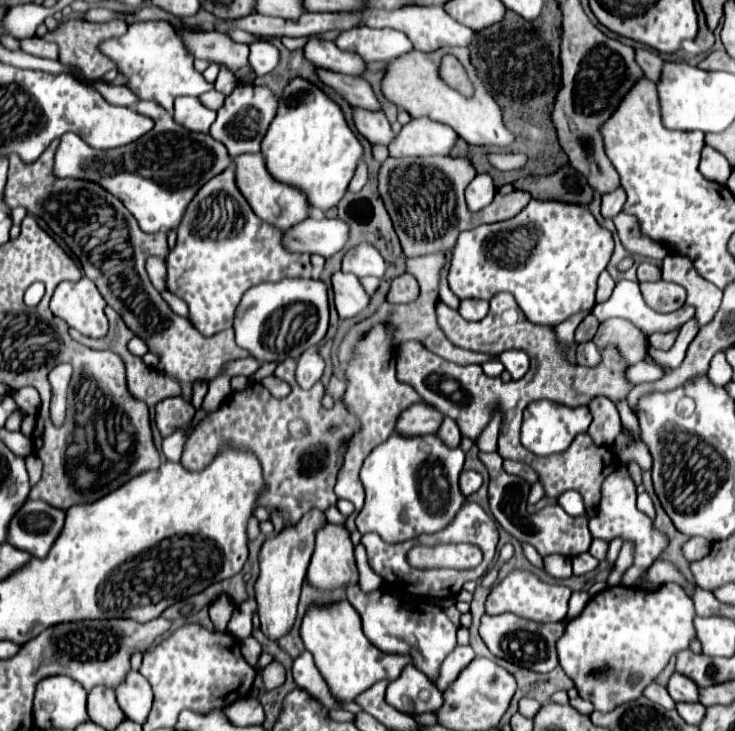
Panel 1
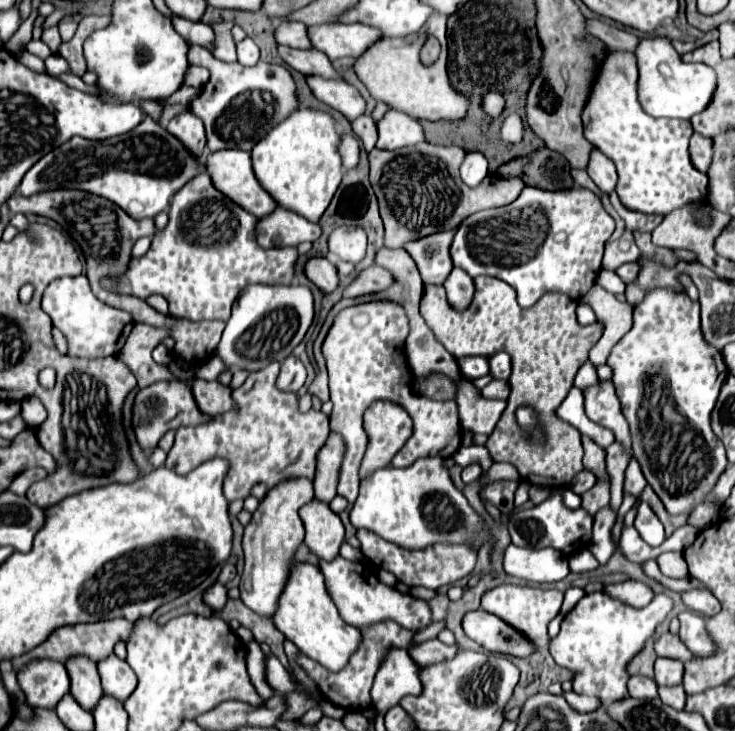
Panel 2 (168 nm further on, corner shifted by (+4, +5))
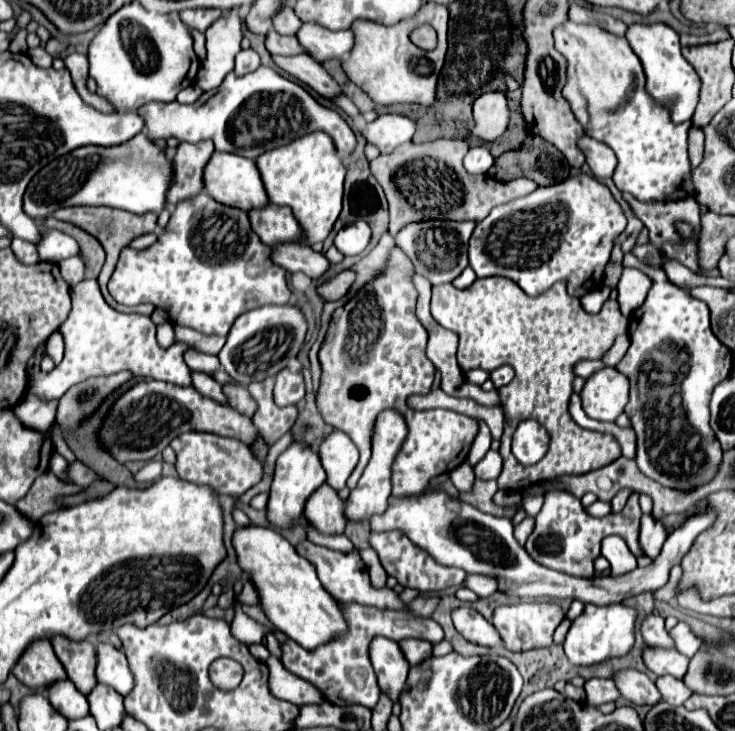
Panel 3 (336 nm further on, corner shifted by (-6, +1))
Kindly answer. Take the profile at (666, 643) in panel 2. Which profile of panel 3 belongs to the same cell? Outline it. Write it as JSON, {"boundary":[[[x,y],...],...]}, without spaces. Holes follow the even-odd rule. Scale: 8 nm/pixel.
{"boundary":[[[650,614],[642,624],[642,636],[652,648],[676,648],[670,632],[664,626],[664,618],[658,614]]]}

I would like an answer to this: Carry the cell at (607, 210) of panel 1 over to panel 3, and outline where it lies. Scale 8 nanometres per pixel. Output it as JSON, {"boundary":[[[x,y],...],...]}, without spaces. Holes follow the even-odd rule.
{"boundary":[[[586,136],[582,140],[582,148],[586,152],[584,154],[586,156],[586,164],[592,170],[592,174],[596,178],[612,178],[614,168],[618,164],[614,152],[606,144],[602,144],[598,140],[592,140],[590,136]]]}

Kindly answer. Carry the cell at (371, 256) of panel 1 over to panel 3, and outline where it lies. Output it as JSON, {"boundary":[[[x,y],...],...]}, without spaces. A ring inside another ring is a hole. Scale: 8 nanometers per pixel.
{"boundary":[[[358,220],[356,224],[348,224],[348,228],[342,228],[336,238],[334,238],[334,246],[344,254],[344,256],[358,256],[366,250],[368,242],[370,242],[370,228],[368,224],[364,224],[364,220]]]}

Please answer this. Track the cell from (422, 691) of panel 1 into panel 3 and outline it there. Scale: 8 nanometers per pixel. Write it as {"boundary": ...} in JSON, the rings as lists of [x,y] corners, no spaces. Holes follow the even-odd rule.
{"boundary":[[[384,638],[372,640],[372,666],[378,678],[380,692],[386,694],[392,702],[398,702],[400,696],[410,690],[410,664],[396,642]]]}

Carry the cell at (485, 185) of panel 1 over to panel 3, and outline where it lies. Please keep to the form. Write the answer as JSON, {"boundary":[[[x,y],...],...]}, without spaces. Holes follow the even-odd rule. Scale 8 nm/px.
{"boundary":[[[484,146],[470,148],[468,156],[464,158],[464,166],[470,174],[488,174],[488,170],[494,166],[494,158]]]}

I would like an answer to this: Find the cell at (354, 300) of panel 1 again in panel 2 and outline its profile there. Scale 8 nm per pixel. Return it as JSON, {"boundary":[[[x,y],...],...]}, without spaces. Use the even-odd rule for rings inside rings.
{"boundary":[[[310,258],[304,264],[304,274],[312,284],[322,288],[324,292],[332,292],[338,286],[338,272],[334,264],[326,258]]]}

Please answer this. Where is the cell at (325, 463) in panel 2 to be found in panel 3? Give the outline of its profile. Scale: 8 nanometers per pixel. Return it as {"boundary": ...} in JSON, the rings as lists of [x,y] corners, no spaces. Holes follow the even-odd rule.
{"boundary":[[[334,428],[332,434],[320,444],[318,454],[328,476],[326,484],[330,484],[334,490],[342,490],[358,464],[358,448],[354,442],[348,438],[348,434]]]}

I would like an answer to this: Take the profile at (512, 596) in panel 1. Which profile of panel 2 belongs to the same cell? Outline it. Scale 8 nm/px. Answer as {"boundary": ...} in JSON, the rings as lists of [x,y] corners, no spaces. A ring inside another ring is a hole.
{"boundary":[[[502,584],[502,586],[496,586],[494,590],[488,590],[482,596],[482,610],[490,612],[494,616],[500,616],[512,628],[518,628],[526,638],[530,638],[536,648],[542,648],[550,642],[546,628],[548,628],[550,620],[560,612],[562,598],[564,598],[564,594],[558,590],[540,590],[540,588],[532,588],[532,586]]]}

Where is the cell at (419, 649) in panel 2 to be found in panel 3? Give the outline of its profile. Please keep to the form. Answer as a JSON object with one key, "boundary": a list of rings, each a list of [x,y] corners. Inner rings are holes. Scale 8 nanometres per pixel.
{"boundary":[[[404,640],[400,648],[404,648],[404,656],[412,666],[422,664],[426,658],[432,656],[432,644],[426,640]]]}

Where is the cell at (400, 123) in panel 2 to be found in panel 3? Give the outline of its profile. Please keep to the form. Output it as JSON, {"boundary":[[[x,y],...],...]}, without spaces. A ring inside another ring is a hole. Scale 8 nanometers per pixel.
{"boundary":[[[380,114],[374,122],[366,124],[362,134],[366,140],[380,148],[382,154],[392,154],[400,144],[410,142],[416,132],[416,126],[410,118],[402,114]]]}

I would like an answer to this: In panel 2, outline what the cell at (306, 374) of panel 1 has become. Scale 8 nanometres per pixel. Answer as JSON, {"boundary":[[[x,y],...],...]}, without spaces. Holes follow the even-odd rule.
{"boundary":[[[288,356],[280,366],[280,374],[278,374],[278,380],[276,380],[278,390],[282,390],[282,392],[298,392],[304,382],[306,382],[304,364],[298,358]]]}

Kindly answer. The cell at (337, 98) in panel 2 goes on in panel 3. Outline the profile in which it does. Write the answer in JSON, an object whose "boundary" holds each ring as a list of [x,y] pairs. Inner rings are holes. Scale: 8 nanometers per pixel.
{"boundary":[[[304,54],[304,56],[292,56],[292,58],[280,58],[280,56],[272,56],[272,58],[282,70],[296,76],[300,82],[308,84],[320,96],[324,96],[328,100],[342,96],[340,84],[312,56]]]}

